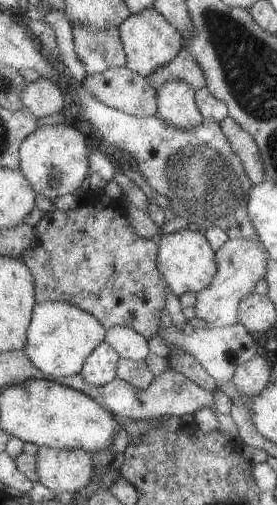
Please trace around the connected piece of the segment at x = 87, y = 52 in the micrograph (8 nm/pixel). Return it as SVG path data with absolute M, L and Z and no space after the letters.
M76 23L71 25L73 51L85 67L85 75L96 75L110 67L126 66L117 28L90 31L88 27Z

